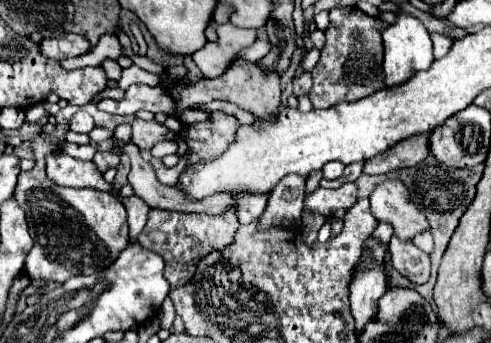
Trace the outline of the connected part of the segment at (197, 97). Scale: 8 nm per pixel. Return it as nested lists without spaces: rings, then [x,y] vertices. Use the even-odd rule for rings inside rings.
[[[235,60],[223,76],[219,78],[201,78],[195,84],[183,84],[183,82],[169,82],[167,92],[177,100],[177,110],[187,110],[197,104],[207,104],[211,100],[227,100],[237,104],[239,108],[255,114],[257,118],[273,118],[281,106],[281,90],[279,90],[279,76],[275,72],[263,72],[253,62]]]

